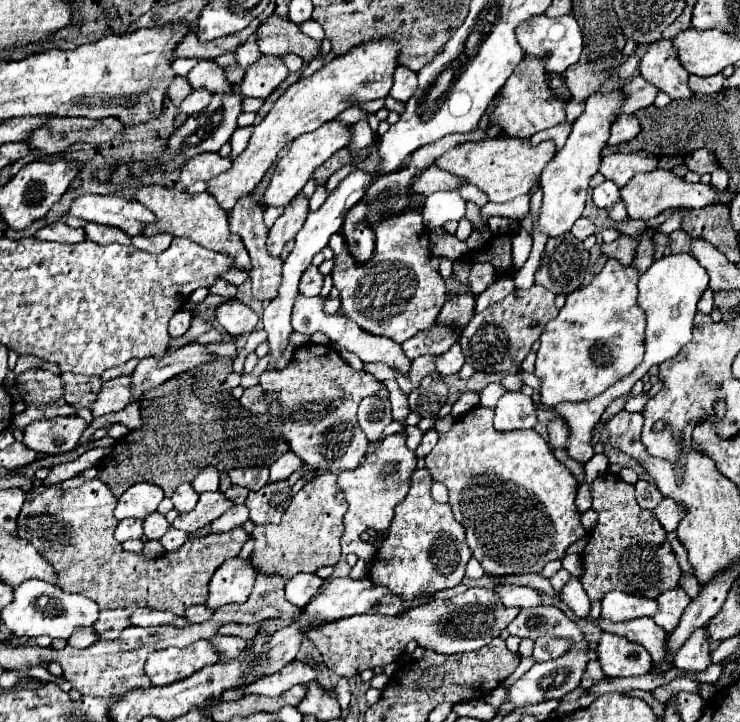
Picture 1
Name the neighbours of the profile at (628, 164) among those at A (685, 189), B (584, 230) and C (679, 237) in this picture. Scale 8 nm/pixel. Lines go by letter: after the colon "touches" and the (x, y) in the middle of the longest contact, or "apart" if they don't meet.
A: touches (637, 174)
B: apart
C: apart

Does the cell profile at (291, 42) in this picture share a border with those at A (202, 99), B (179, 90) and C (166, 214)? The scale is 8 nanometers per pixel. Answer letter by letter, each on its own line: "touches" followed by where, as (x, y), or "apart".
A: apart
B: apart
C: apart

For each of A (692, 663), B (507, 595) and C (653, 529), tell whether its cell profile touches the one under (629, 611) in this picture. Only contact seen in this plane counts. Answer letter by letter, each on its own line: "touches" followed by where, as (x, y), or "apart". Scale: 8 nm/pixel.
A: apart
B: apart
C: touches (627, 592)

